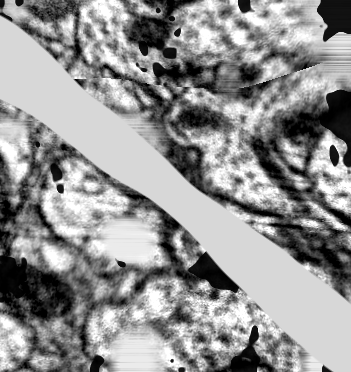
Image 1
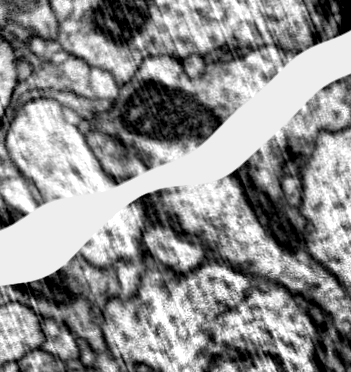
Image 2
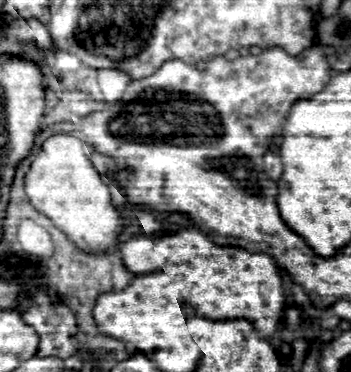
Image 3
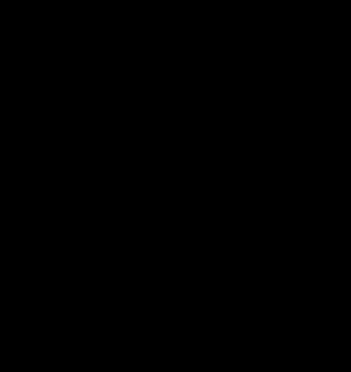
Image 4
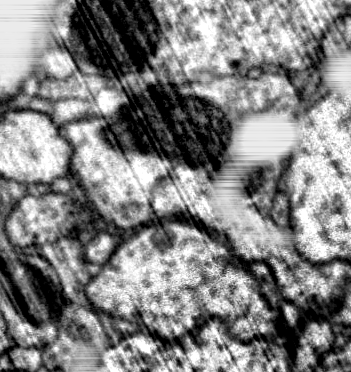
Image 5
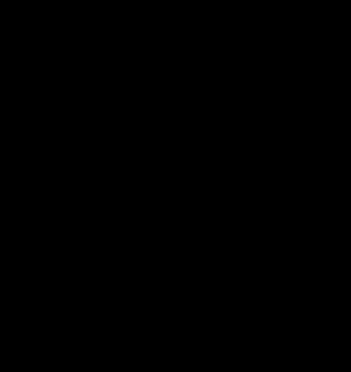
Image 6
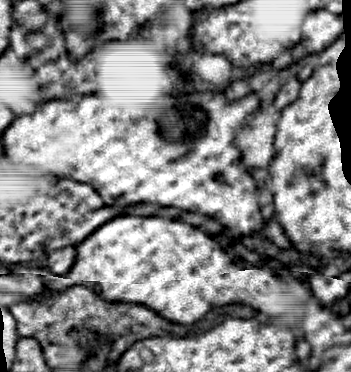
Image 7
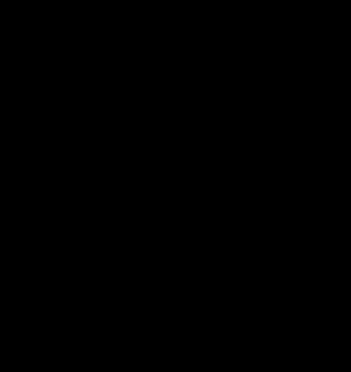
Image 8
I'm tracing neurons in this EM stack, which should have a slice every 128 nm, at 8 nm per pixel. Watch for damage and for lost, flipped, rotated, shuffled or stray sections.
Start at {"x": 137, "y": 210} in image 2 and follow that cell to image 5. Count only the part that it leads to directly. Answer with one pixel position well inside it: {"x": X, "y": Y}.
{"x": 26, "y": 146}

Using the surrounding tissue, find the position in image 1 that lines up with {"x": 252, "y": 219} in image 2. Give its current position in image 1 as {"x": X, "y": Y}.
{"x": 267, "y": 187}

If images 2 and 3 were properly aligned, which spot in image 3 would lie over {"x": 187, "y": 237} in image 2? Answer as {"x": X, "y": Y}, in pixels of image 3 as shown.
{"x": 174, "y": 215}

